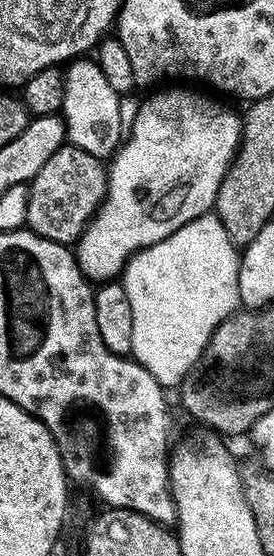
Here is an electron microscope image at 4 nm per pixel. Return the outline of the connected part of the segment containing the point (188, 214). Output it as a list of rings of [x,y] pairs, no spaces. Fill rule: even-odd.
[[[161,88],[153,94],[141,107],[137,110],[137,119],[133,122],[133,127],[128,127],[127,137],[122,141],[119,149],[113,154],[111,161],[107,166],[109,176],[109,191],[105,193],[105,199],[101,201],[101,206],[94,214],[89,226],[82,233],[75,243],[75,253],[77,255],[77,263],[79,268],[85,274],[85,277],[94,283],[100,284],[116,279],[118,275],[124,271],[126,262],[133,257],[134,253],[148,246],[154,246],[156,242],[162,242],[167,236],[171,236],[171,232],[175,232],[179,228],[183,228],[183,224],[187,224],[191,220],[195,220],[199,216],[210,213],[214,209],[217,193],[219,192],[219,184],[225,178],[229,166],[233,163],[233,157],[237,154],[237,145],[241,143],[241,118],[233,110],[228,110],[225,106],[220,106],[213,98],[208,98],[205,94],[196,94],[193,90],[165,90],[169,88]]]

